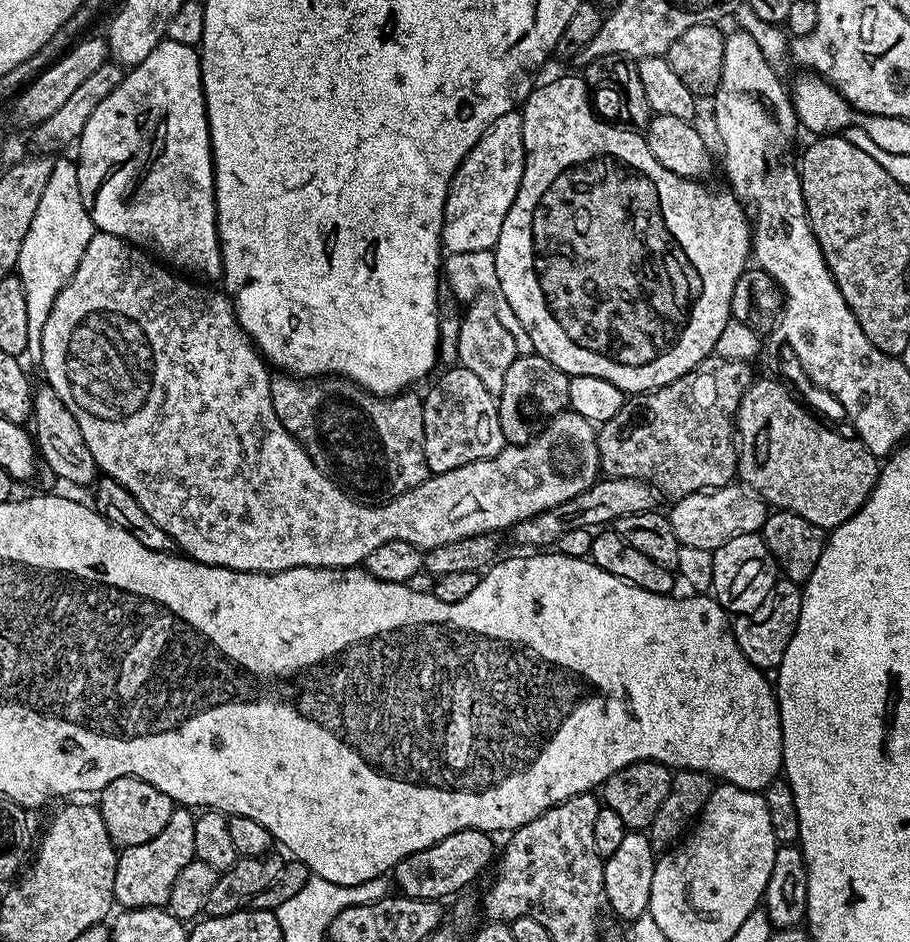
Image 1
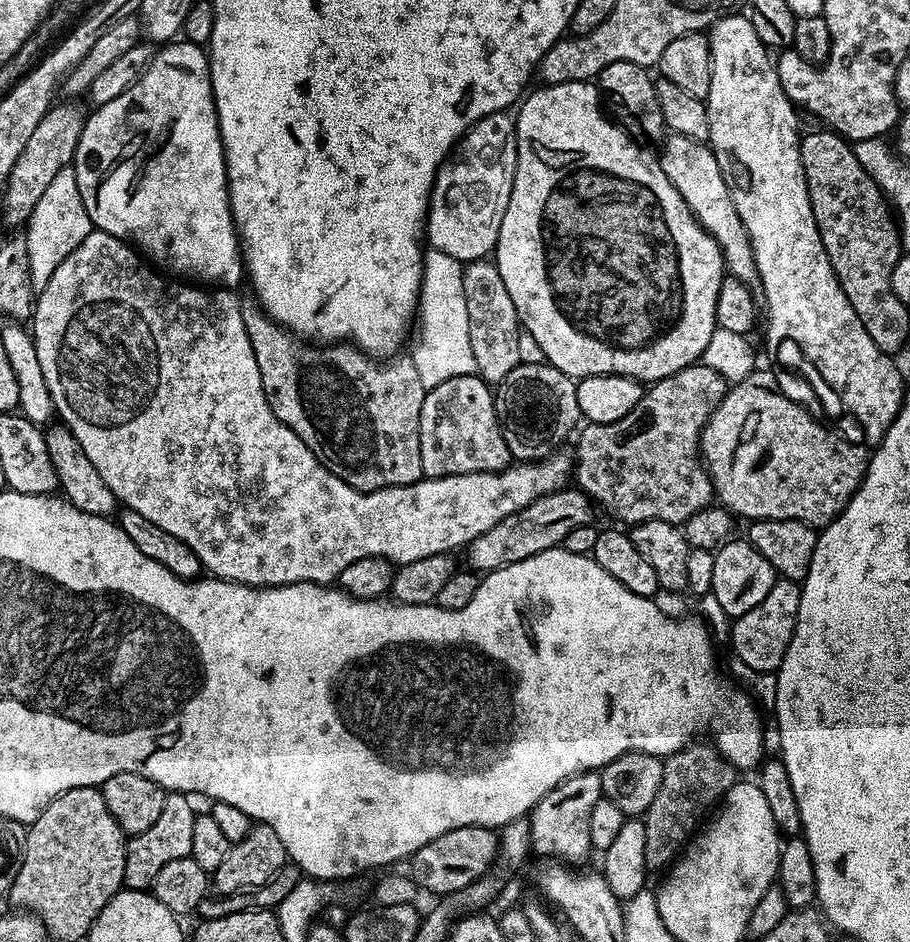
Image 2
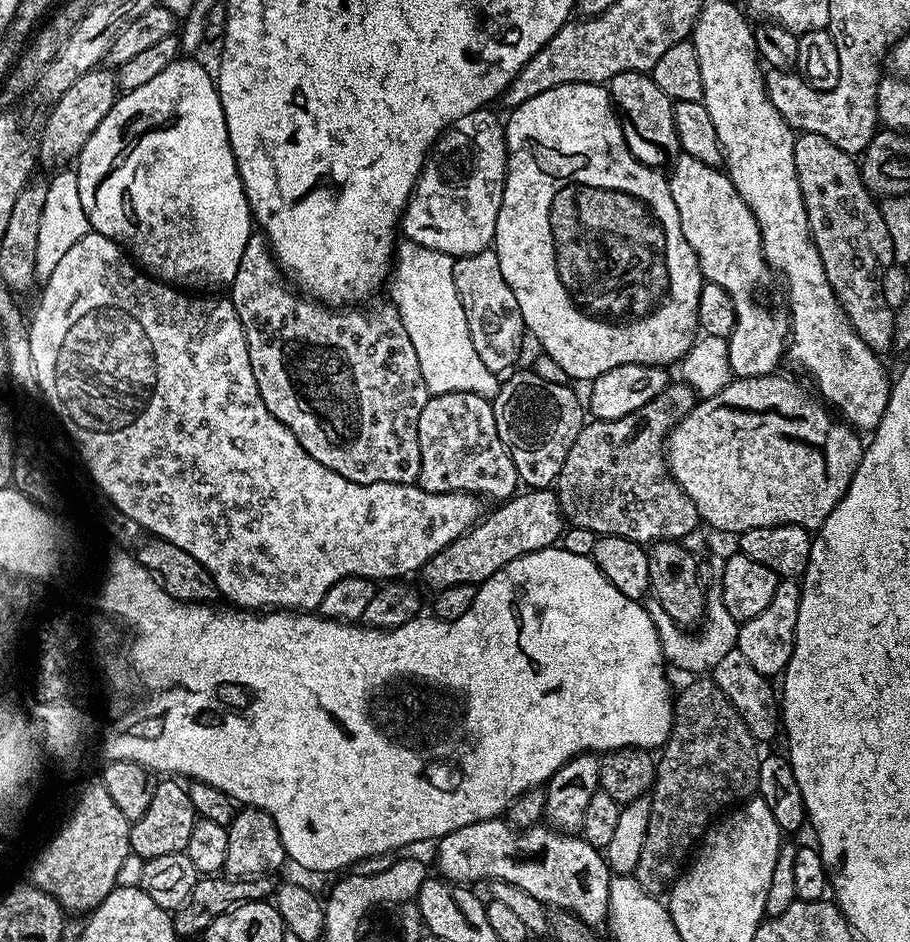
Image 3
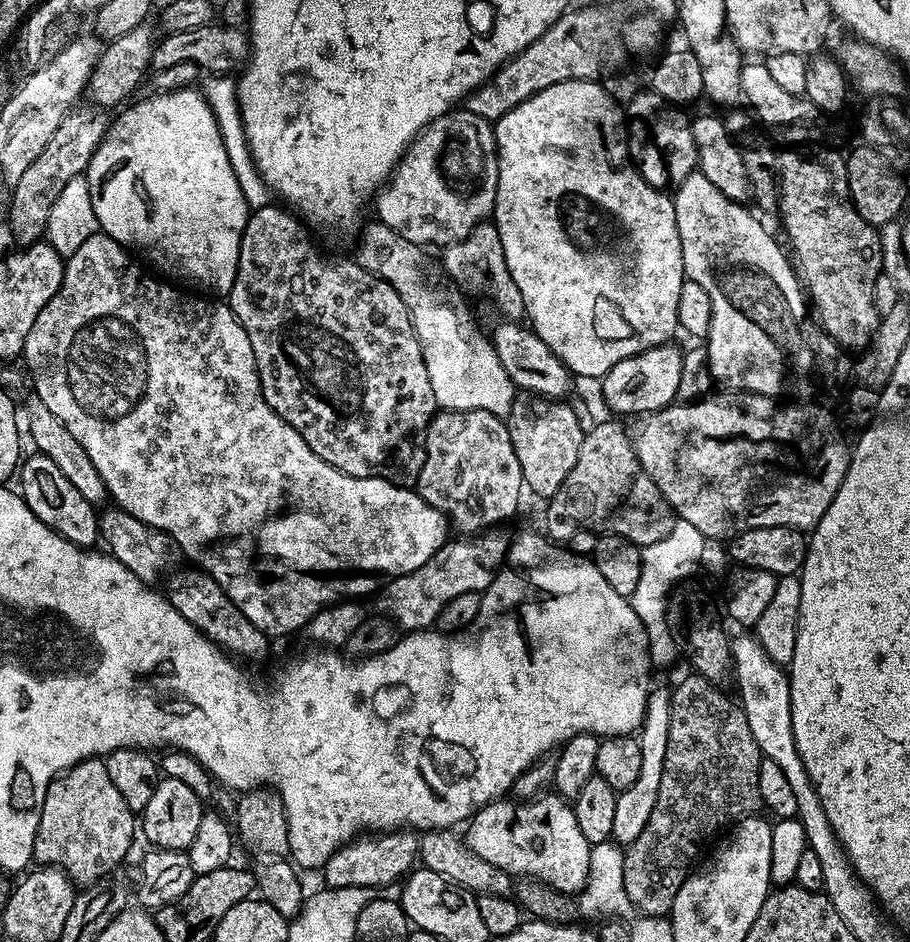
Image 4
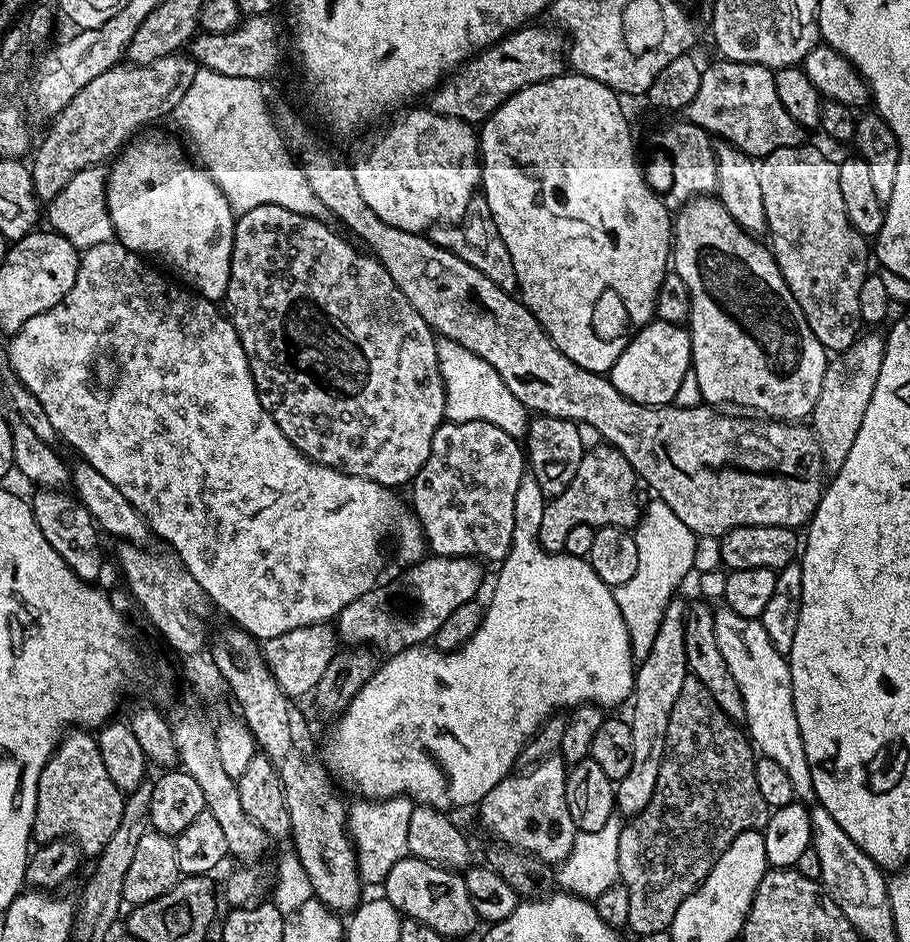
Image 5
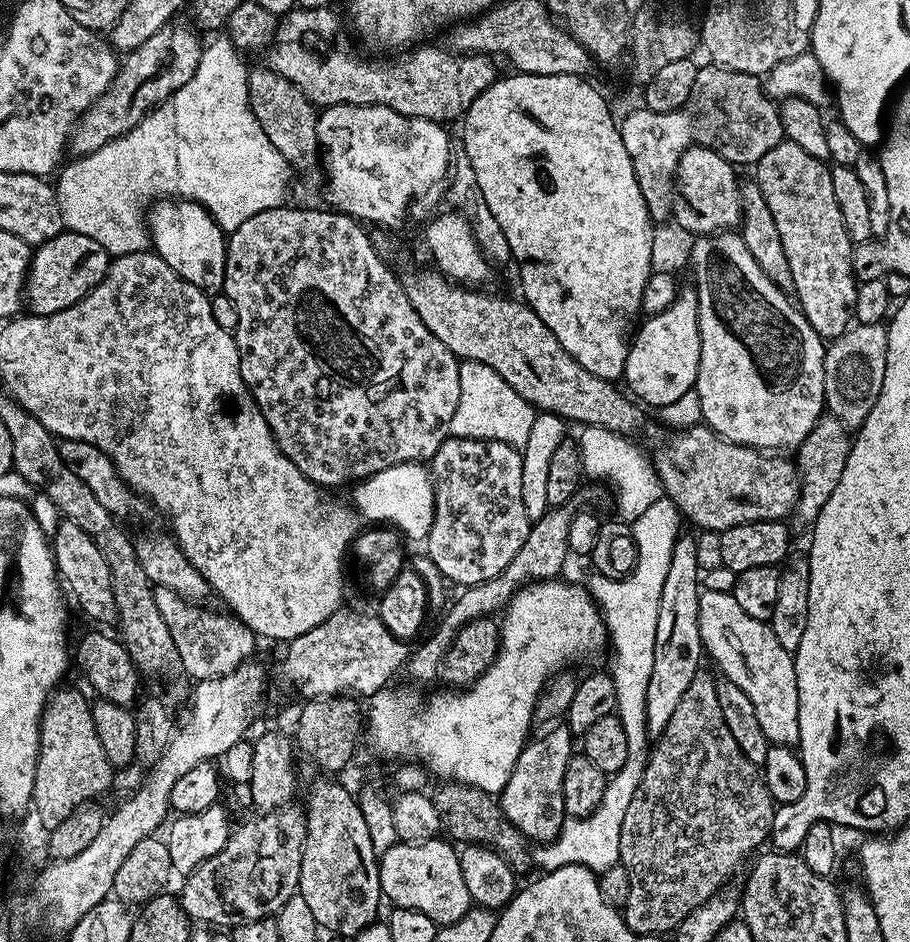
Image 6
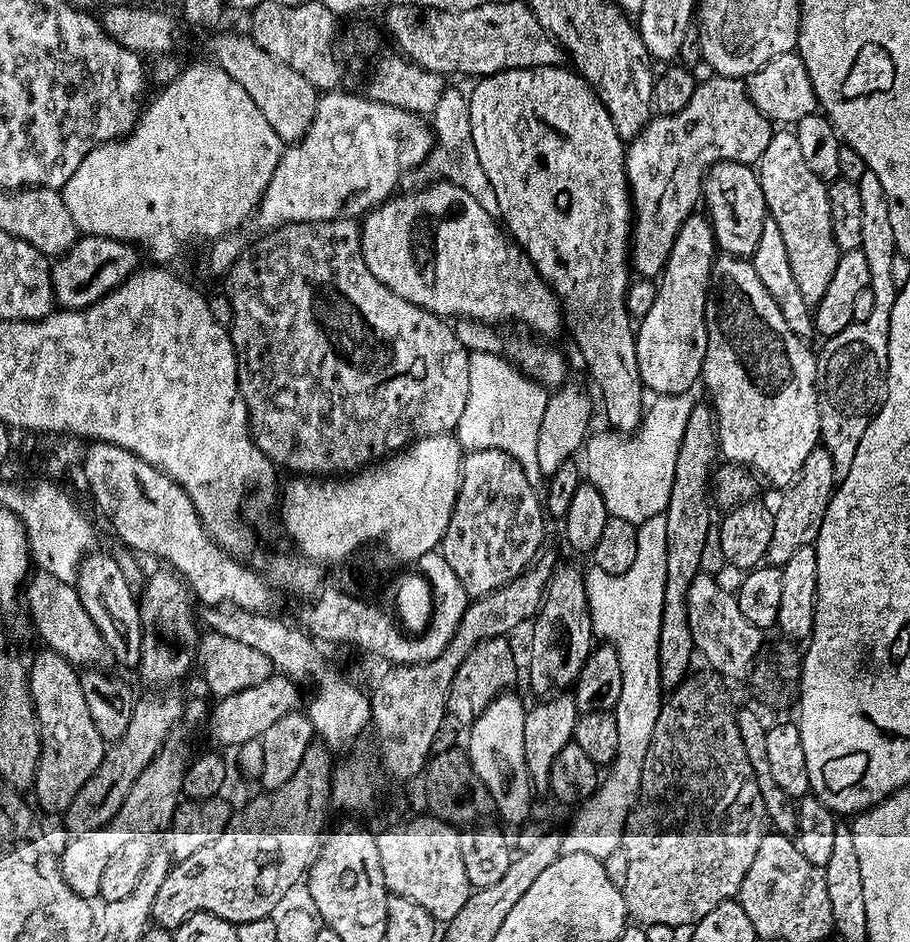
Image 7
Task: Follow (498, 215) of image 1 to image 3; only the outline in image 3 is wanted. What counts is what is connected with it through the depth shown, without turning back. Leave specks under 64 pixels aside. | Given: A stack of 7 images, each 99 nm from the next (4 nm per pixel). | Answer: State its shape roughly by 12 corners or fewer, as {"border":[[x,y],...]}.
{"border":[[503,119],[436,139],[402,232],[454,258],[493,247],[508,173]]}

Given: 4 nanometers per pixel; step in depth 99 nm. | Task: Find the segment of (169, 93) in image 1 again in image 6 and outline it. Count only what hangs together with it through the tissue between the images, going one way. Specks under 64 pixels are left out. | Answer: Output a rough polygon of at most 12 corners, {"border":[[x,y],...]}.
{"border":[[195,200],[147,209],[150,244],[186,282],[224,287],[226,234]]}

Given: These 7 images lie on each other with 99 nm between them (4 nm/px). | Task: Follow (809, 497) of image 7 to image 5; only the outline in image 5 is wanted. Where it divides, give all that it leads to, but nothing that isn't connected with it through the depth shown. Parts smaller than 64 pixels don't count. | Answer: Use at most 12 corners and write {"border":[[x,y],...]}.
{"border":[[866,332],[829,359],[810,427],[824,467],[846,462],[882,370]]}

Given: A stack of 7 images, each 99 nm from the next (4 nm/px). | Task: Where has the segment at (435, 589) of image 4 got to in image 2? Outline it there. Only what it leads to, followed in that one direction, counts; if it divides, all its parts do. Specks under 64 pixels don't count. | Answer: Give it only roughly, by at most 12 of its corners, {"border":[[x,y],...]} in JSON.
{"border":[[575,486],[547,492],[468,543],[487,574],[563,545],[593,523]]}

